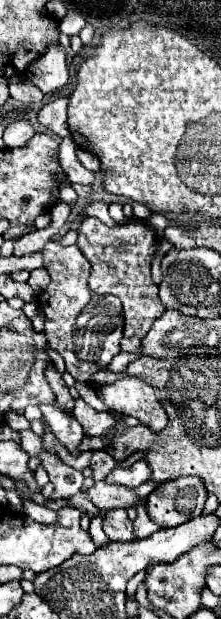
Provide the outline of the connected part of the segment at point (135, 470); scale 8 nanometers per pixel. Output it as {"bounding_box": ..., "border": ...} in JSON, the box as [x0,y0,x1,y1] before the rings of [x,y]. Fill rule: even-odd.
{"bounding_box":[105,458,151,488],"border":[[[143,458],[143,460],[137,460],[129,468],[115,468],[115,470],[111,470],[111,474],[105,480],[107,482],[115,482],[115,484],[125,484],[129,488],[137,488],[149,478],[151,478],[151,466]]]}

